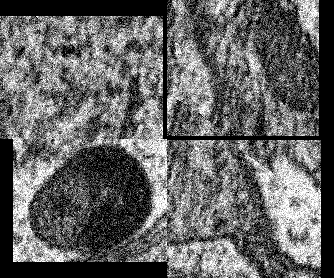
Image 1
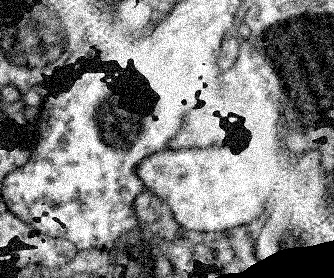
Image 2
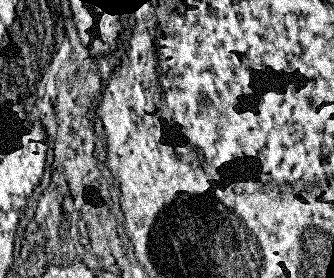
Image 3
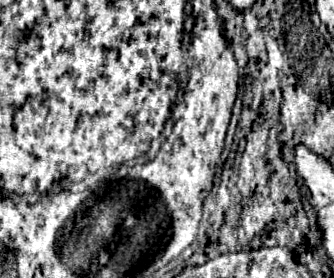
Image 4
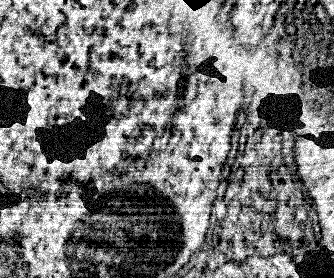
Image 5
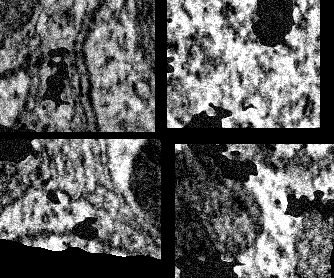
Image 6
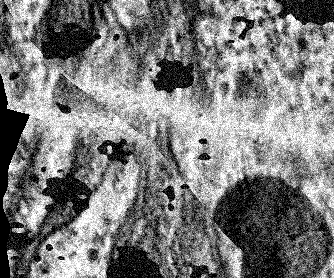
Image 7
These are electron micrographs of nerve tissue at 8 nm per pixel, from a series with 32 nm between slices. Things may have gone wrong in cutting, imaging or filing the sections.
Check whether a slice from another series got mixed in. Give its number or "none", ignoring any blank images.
2

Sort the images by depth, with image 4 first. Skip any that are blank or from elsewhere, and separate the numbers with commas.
4, 1, 5, 6, 7, 3

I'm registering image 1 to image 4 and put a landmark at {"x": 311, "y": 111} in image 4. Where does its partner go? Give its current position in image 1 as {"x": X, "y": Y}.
{"x": 291, "y": 122}

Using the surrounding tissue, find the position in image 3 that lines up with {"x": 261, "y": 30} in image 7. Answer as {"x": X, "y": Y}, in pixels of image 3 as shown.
{"x": 223, "y": 51}

